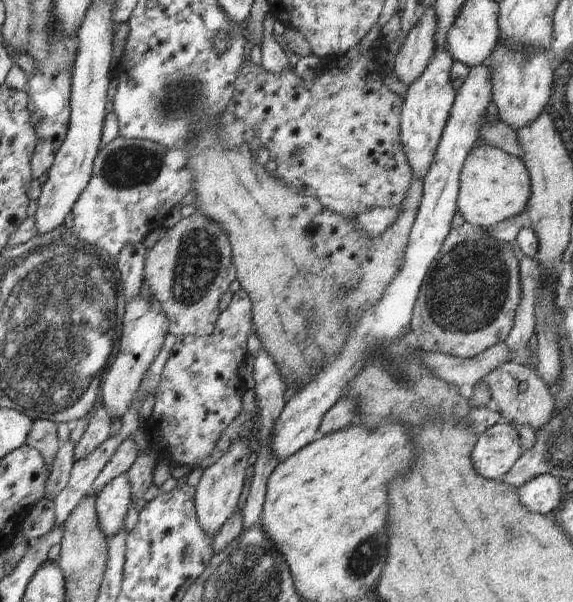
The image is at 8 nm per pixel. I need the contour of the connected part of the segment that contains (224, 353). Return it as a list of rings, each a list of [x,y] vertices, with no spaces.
[[[244,290],[232,295],[226,310],[221,311],[211,335],[197,337],[183,335],[176,338],[170,356],[164,365],[161,381],[155,390],[155,403],[152,416],[142,422],[142,431],[146,433],[149,442],[143,449],[139,449],[136,460],[125,474],[128,477],[131,495],[142,498],[153,484],[153,469],[157,463],[157,456],[163,455],[168,459],[172,468],[175,466],[189,466],[193,471],[198,470],[199,464],[210,456],[220,435],[229,424],[241,413],[244,393],[247,391],[244,379],[238,373],[238,368],[248,356],[246,343],[252,332],[252,304]]]

